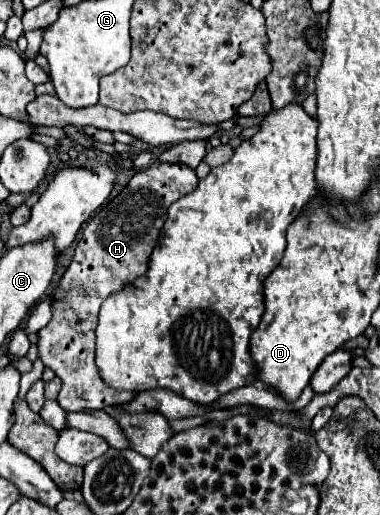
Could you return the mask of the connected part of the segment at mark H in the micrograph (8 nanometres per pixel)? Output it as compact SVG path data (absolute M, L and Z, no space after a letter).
M153 163L147 171L137 171L133 175L133 179L127 183L127 187L115 199L111 199L105 207L101 207L97 211L97 215L87 223L87 227L83 231L83 237L77 243L75 257L73 257L69 269L65 271L65 275L61 277L59 287L55 289L55 295L53 295L53 319L49 321L47 327L43 327L39 331L39 357L41 357L43 365L49 367L63 381L63 387L59 391L57 403L67 413L87 411L87 409L105 409L107 405L121 405L121 403L125 403L125 399L133 399L135 393L125 393L125 391L105 387L105 383L101 383L101 377L97 375L97 365L95 365L95 327L97 327L99 307L109 295L113 295L115 291L125 289L137 277L147 273L151 251L153 251L153 247L155 247L155 243L159 239L161 227L163 227L165 219L167 219L167 207L173 201L177 201L181 197L181 193L187 195L187 193L195 191L197 183L199 183L199 179L197 179L197 175L195 175L195 171L191 167L185 167L181 163L177 163L177 165Z

